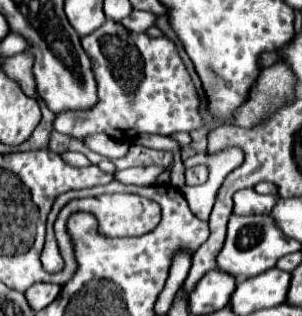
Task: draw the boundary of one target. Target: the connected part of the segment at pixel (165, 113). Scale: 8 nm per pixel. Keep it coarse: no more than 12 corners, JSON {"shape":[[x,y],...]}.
{"shape":[[106,20],[82,38],[100,102],[56,116],[76,140],[204,126],[170,38]]}

